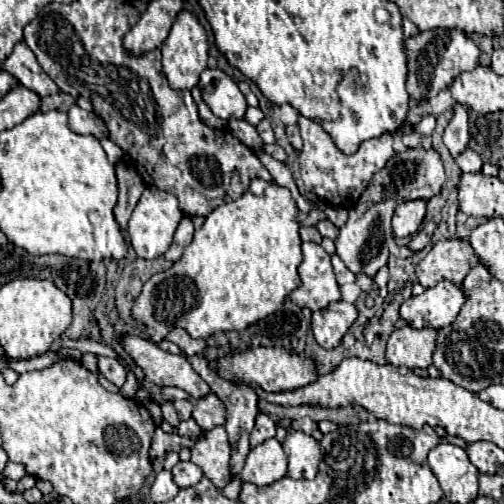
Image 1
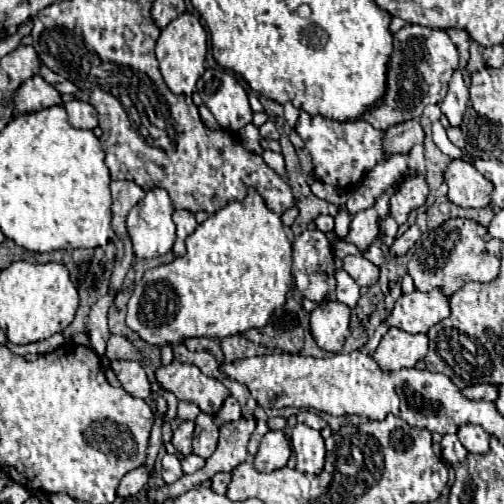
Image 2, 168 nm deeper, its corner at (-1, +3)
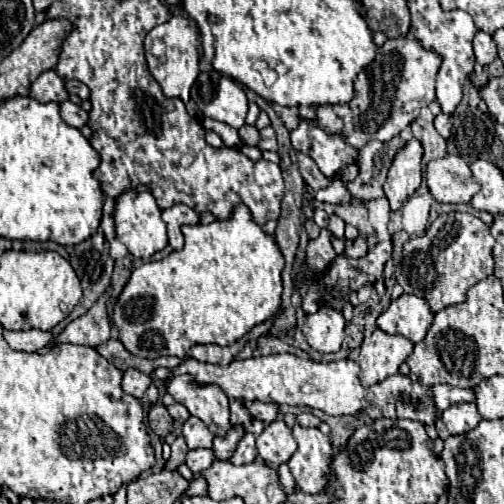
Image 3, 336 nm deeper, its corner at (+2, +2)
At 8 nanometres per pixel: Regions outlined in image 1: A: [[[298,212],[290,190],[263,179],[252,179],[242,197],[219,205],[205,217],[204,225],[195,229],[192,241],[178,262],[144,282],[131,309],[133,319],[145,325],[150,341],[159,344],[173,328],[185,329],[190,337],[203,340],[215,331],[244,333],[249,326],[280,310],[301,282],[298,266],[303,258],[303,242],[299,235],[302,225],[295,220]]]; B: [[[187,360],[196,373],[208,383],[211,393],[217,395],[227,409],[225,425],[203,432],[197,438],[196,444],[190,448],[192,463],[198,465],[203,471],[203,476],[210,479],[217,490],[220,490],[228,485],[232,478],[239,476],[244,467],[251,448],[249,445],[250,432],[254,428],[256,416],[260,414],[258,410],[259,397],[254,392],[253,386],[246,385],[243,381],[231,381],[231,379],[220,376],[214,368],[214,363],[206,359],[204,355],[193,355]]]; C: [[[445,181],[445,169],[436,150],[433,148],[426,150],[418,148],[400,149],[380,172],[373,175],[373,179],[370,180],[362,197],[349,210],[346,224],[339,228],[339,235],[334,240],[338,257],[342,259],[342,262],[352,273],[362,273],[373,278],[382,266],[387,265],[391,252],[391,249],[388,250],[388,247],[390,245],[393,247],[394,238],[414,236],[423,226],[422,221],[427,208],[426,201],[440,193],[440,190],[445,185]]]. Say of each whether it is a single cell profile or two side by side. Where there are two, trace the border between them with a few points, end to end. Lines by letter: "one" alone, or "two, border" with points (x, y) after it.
A: one
B: two, border (223, 426), (230, 448), (228, 472), (233, 477)
C: two, border (425, 201), (422, 198), (404, 200), (393, 211), (390, 225), (395, 236)

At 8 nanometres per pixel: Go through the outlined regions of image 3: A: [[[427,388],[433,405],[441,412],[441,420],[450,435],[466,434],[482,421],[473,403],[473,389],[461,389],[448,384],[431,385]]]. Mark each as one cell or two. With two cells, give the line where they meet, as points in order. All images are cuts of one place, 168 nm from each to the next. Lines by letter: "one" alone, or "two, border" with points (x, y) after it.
A: two, border (472, 402), (458, 402), (455, 405), (448, 406), (441, 412)

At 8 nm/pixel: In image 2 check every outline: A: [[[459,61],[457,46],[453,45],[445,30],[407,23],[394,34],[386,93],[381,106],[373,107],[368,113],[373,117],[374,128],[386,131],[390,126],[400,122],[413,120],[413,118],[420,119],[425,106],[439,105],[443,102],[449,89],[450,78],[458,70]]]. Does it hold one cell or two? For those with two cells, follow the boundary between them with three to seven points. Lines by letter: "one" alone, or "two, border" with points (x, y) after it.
A: one

